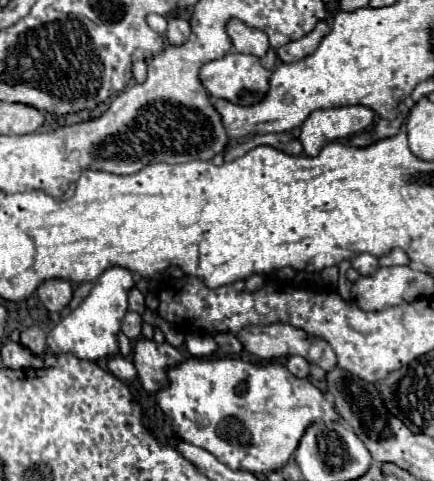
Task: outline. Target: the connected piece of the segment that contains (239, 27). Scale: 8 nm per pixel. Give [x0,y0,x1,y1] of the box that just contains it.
[226,18,270,56]

